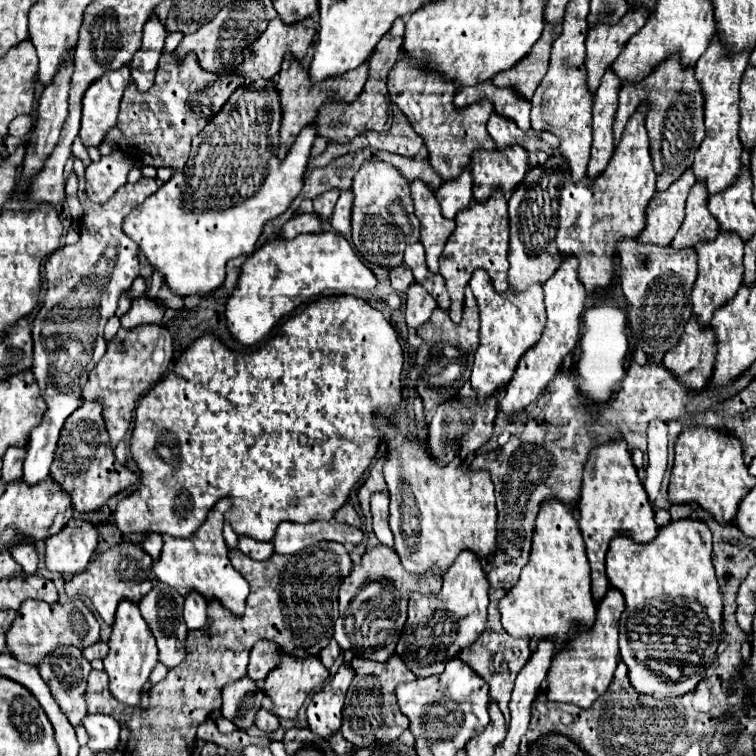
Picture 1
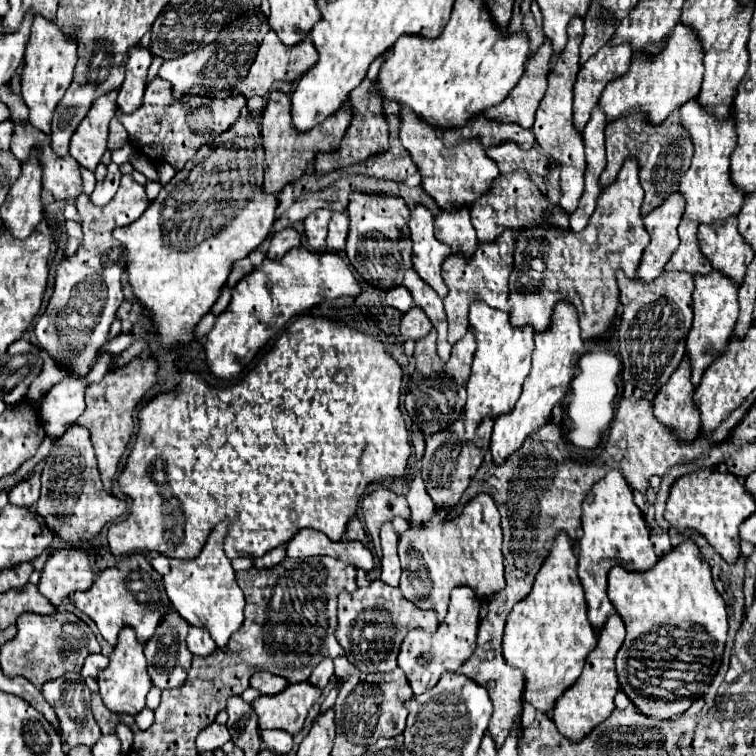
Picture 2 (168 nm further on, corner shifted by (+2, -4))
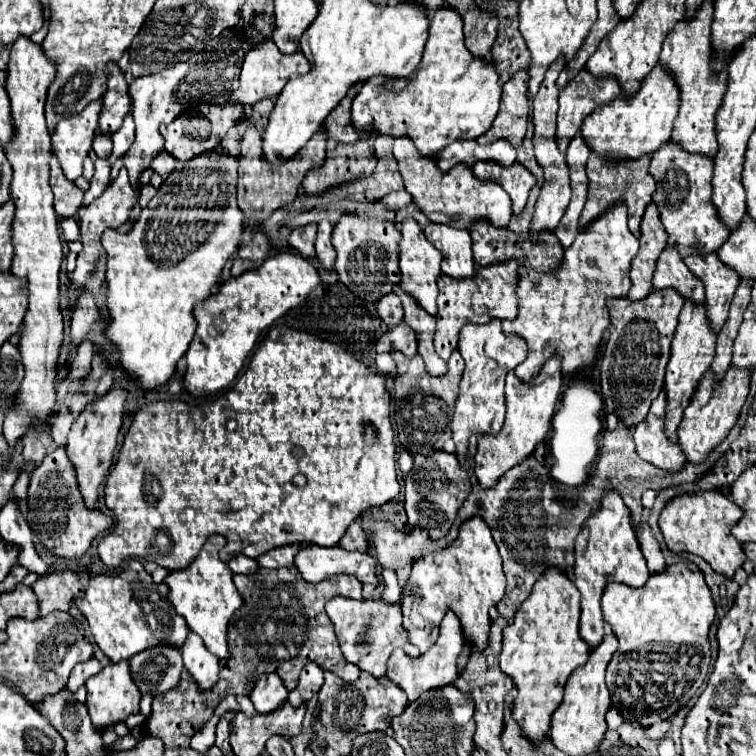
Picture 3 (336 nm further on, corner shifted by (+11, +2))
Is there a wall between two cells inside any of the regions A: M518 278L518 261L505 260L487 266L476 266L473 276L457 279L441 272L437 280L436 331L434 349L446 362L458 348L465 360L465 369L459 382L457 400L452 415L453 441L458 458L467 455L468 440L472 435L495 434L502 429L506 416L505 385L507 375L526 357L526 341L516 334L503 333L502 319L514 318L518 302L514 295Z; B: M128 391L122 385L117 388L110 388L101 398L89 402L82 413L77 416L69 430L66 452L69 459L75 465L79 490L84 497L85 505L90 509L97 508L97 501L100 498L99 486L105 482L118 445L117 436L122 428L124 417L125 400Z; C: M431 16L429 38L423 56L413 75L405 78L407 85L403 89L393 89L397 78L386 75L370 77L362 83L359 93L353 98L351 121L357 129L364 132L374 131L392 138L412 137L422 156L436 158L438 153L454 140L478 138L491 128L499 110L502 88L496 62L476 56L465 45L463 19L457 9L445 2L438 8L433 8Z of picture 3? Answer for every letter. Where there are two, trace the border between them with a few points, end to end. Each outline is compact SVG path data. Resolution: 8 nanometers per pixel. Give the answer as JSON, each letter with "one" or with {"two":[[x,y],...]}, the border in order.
{"A":{"two":[[501,320],[495,316],[480,323],[468,321],[460,329],[457,342],[458,347]]},"B":"one","C":"one"}

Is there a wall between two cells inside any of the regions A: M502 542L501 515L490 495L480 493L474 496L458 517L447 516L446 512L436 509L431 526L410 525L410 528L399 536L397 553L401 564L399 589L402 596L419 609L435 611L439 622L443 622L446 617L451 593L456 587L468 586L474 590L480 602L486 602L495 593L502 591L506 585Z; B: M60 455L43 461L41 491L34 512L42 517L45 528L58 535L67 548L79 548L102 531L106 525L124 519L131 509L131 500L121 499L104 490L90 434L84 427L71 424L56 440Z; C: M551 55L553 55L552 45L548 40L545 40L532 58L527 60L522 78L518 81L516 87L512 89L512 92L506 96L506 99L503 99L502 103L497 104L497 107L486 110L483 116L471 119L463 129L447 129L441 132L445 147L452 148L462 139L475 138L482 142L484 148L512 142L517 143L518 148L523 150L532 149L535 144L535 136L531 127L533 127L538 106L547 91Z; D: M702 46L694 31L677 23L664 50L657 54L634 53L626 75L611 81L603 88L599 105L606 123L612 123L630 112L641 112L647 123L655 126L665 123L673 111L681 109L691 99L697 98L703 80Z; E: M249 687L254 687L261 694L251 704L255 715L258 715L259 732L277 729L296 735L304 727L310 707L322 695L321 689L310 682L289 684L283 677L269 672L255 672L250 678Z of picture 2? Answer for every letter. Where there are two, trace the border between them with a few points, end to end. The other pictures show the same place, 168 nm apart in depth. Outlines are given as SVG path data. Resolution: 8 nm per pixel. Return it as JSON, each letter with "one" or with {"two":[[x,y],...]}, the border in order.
{"A":"one","B":"one","C":{"two":[[484,115],[490,120],[503,123],[515,122],[520,126],[530,129]]},"D":"one","E":{"two":[[288,683],[278,694],[261,695]]}}

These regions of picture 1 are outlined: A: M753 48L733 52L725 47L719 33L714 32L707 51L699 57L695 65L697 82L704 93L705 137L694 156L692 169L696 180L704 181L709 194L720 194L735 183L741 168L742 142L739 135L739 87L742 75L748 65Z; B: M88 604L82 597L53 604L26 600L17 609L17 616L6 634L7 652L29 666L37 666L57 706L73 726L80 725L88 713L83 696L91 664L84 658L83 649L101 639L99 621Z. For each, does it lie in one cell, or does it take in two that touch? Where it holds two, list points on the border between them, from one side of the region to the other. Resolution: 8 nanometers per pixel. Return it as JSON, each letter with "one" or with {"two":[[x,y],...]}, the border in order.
{"A":"one","B":{"two":[[82,650],[73,645],[60,645],[48,652],[40,660],[38,666]]}}

